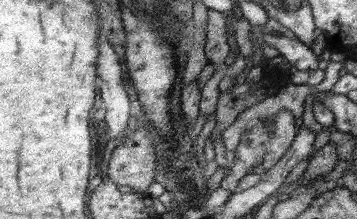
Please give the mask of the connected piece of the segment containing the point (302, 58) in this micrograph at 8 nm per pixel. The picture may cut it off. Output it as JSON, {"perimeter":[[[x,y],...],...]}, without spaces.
{"perimeter":[[[278,32],[265,33],[262,39],[276,48],[292,67],[305,72],[318,70],[320,57],[317,57],[311,47],[303,44],[299,39],[293,40]]]}

